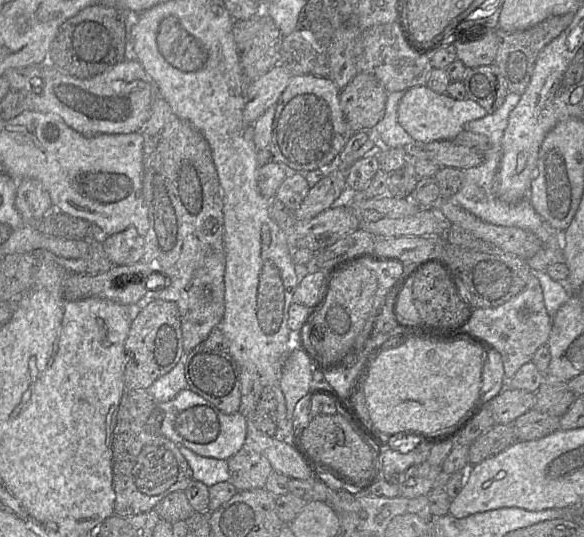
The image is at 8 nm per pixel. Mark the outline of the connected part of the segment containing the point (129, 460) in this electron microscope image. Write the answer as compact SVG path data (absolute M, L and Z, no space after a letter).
M126 389L113 431L114 513L133 516L152 510L174 491L185 491L193 471L177 445L160 432L163 420L154 398L146 389Z

